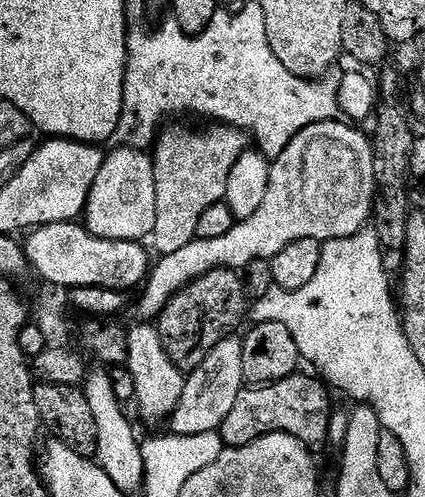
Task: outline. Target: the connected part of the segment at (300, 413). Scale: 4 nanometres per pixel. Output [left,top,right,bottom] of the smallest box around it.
[221,373,333,448]

